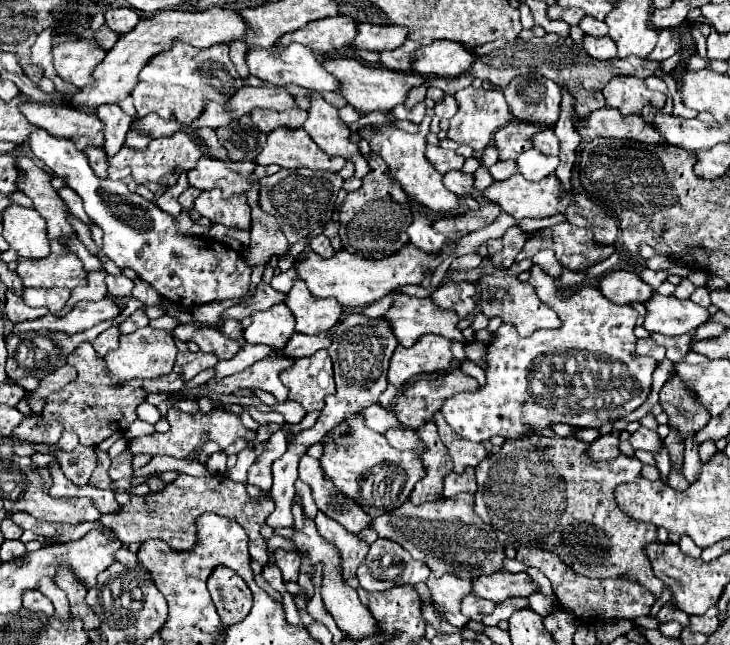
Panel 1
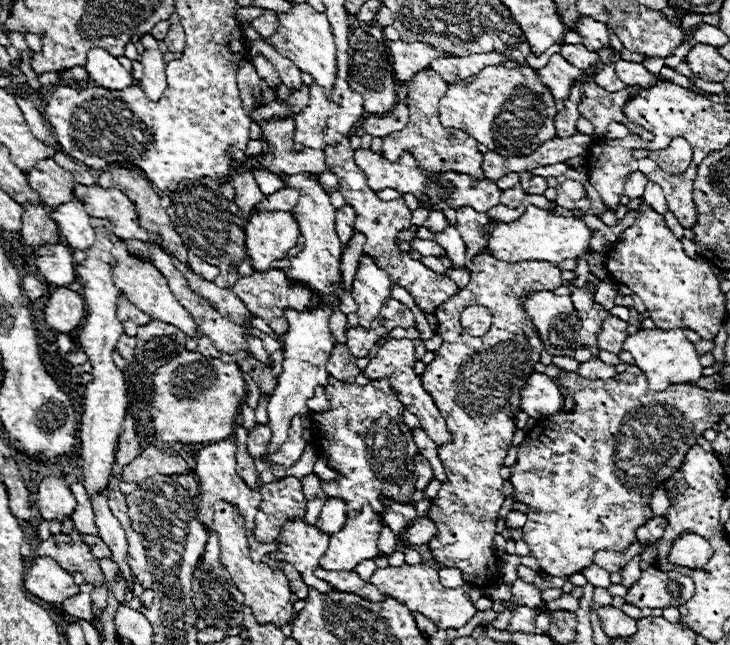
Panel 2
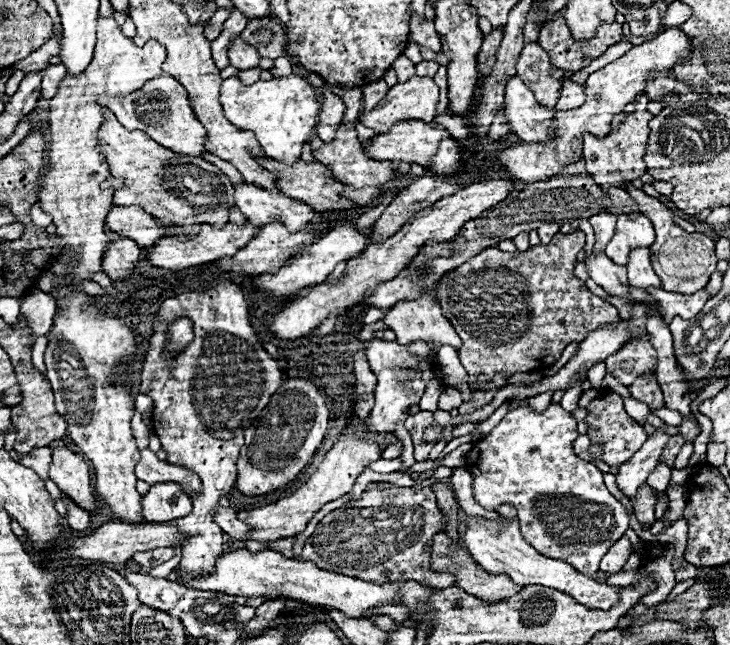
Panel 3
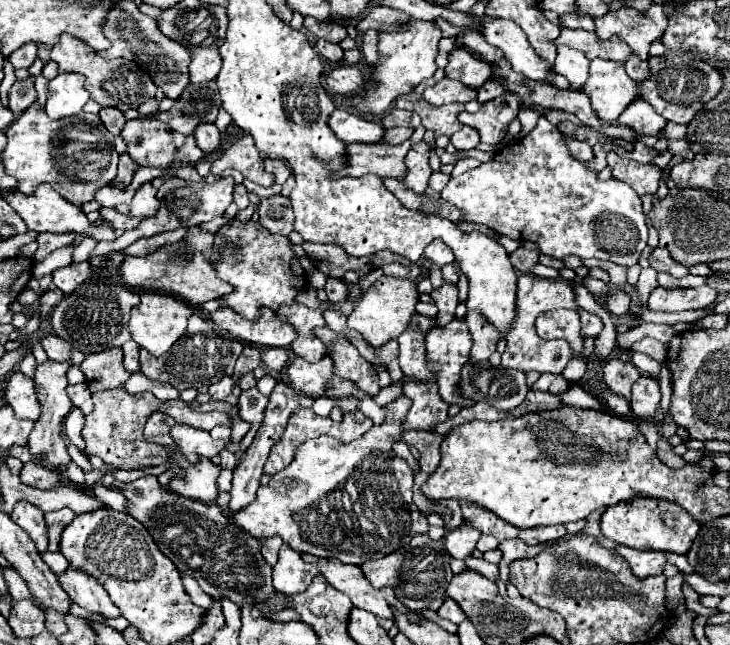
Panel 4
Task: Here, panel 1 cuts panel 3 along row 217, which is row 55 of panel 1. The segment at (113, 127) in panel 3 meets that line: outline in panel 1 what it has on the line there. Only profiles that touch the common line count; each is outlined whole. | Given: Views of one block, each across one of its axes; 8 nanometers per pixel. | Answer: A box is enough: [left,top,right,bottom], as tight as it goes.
[132,42,242,124]

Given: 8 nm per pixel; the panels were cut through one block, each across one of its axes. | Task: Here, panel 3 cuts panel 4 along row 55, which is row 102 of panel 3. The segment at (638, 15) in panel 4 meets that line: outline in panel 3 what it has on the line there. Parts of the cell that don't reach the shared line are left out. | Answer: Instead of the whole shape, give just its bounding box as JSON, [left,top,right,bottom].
[582,94,654,190]

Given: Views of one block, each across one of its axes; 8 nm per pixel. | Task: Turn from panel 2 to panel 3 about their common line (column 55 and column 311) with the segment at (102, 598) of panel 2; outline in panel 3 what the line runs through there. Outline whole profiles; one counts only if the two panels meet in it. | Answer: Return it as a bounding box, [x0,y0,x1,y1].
[302,482,454,590]

